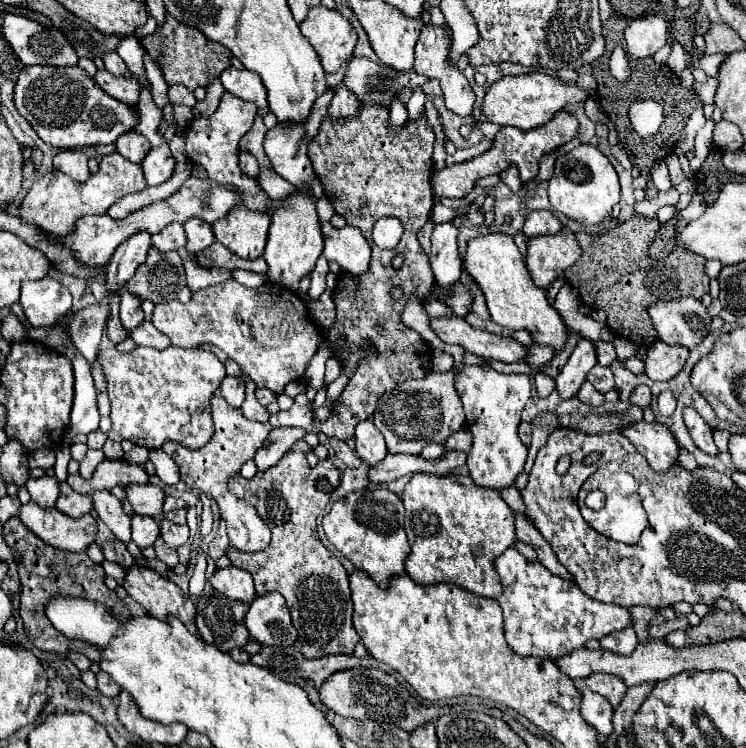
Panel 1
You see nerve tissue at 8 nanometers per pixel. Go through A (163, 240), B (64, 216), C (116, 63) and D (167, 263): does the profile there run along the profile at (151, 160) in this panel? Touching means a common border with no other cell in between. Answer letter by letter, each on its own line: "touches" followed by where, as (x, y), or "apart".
A: apart
B: touches (143, 174)
C: apart
D: apart

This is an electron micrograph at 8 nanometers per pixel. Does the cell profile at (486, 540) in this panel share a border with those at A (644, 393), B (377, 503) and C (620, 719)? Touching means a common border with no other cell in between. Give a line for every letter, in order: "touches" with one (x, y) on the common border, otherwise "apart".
A: apart
B: touches (405, 533)
C: apart

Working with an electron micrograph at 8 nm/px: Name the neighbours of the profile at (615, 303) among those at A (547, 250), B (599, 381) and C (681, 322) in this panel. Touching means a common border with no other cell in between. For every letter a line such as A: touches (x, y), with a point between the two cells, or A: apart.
A: touches (578, 257)
B: apart
C: touches (665, 299)

